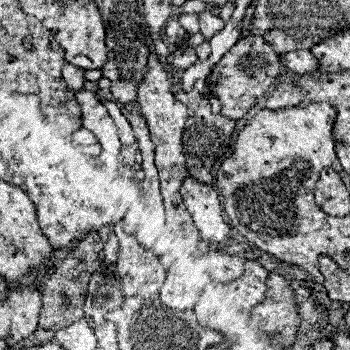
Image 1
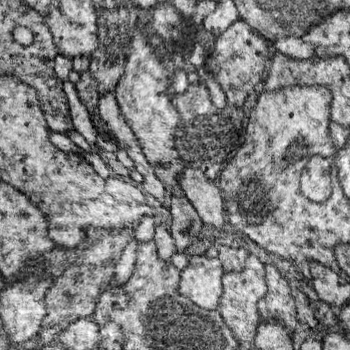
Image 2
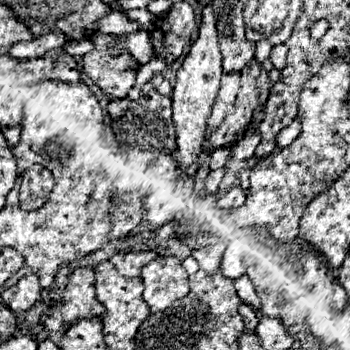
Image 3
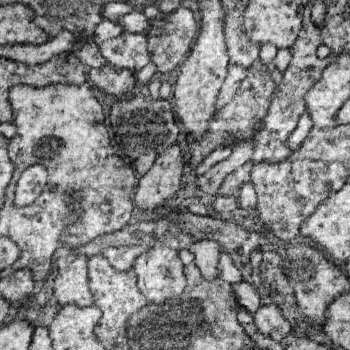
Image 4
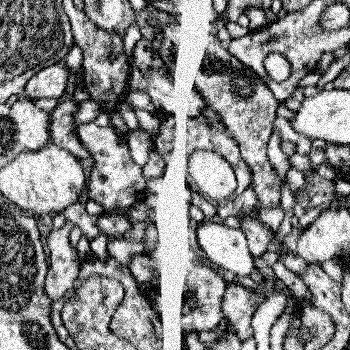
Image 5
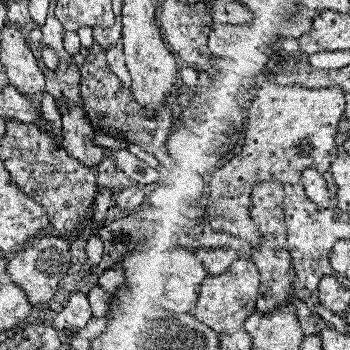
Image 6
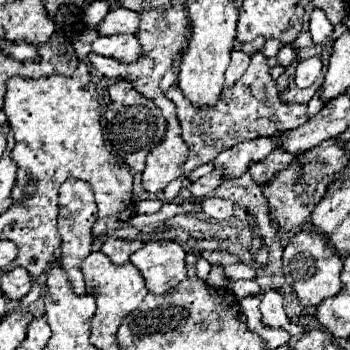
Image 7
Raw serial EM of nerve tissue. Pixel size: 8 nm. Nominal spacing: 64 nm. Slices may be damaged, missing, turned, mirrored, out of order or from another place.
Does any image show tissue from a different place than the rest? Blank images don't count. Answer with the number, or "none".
5

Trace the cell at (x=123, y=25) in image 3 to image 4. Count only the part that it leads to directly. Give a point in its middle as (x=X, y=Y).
(x=108, y=30)

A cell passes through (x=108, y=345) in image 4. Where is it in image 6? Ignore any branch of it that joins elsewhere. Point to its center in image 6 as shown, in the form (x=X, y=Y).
(x=223, y=303)

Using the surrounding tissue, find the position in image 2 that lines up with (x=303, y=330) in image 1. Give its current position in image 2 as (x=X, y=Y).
(x=298, y=333)

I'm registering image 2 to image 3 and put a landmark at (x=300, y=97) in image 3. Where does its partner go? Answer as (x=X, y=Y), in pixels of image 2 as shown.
(x=42, y=104)

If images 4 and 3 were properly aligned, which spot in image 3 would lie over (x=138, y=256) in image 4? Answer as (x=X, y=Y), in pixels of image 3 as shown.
(x=146, y=260)

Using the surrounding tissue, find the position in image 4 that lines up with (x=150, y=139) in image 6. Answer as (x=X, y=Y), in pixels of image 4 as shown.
(x=199, y=148)

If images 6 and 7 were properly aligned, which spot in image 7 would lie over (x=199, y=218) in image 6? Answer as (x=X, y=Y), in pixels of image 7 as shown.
(x=139, y=216)

